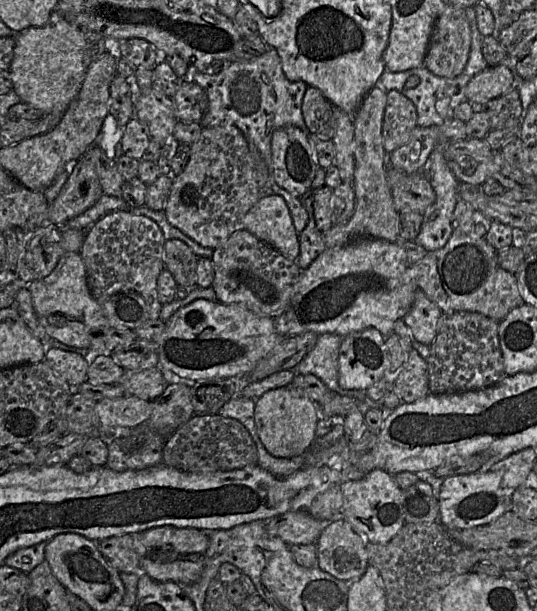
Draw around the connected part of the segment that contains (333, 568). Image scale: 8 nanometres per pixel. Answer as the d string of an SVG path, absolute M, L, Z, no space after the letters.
M344 518L333 521L316 541L317 567L339 580L352 583L368 566L365 542Z

